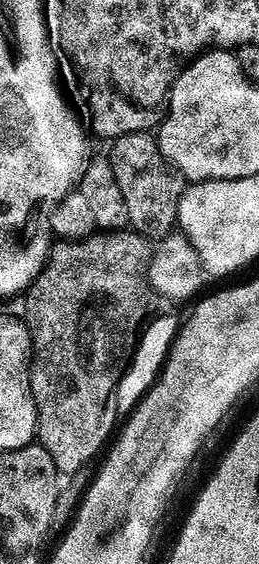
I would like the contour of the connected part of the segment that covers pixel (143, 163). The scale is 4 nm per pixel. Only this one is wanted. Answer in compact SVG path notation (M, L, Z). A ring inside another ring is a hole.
M151 131L135 132L115 137L111 144L110 159L114 178L118 178L118 186L122 189L122 198L126 198L126 214L131 231L148 237L149 241L152 242L161 240L164 236L173 235L174 229L177 227L178 204L184 193L186 181L180 171L162 154L159 139Z

